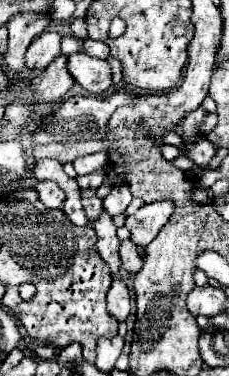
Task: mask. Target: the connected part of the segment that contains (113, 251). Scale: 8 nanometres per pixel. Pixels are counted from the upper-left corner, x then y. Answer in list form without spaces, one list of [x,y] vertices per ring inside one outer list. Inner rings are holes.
[[[103,210],[101,216],[93,222],[93,228],[97,232],[97,252],[107,262],[111,272],[119,272],[119,268],[121,268],[121,258],[119,258],[121,240],[115,234],[117,228],[113,224],[113,218]]]

